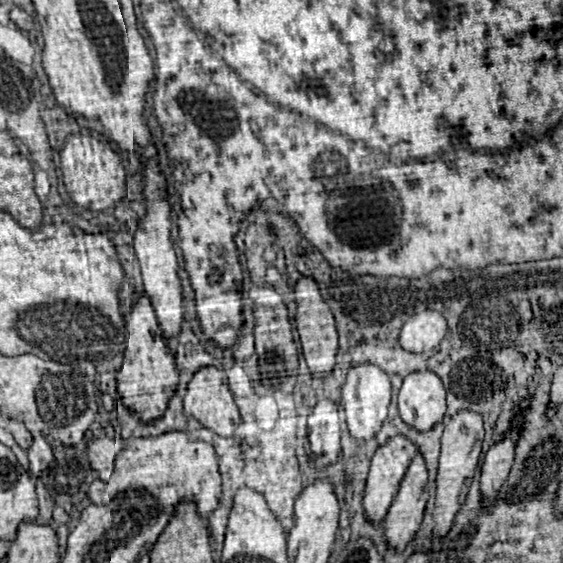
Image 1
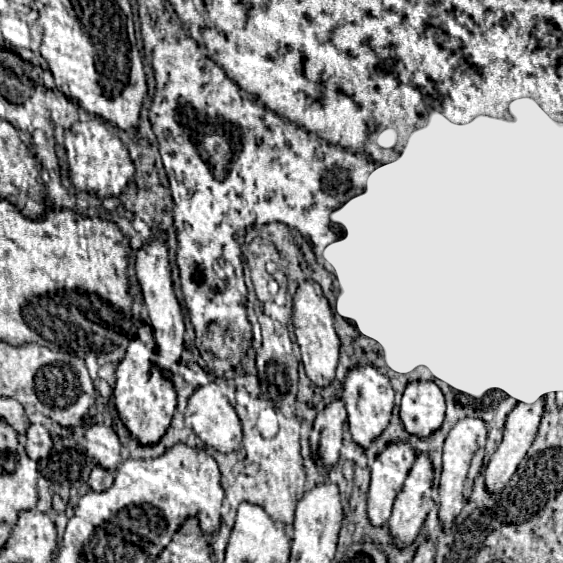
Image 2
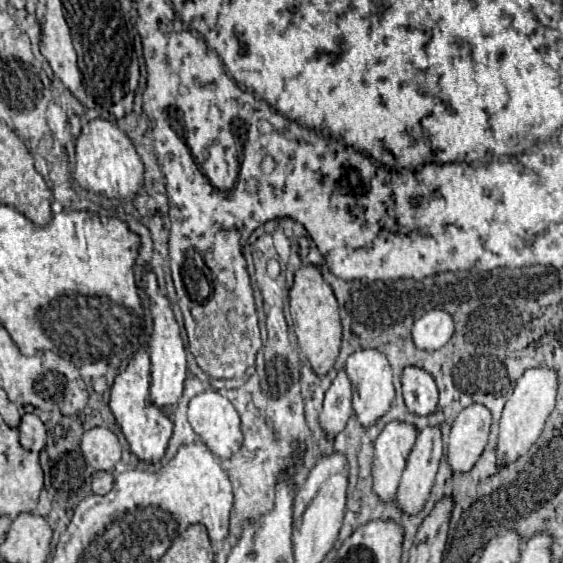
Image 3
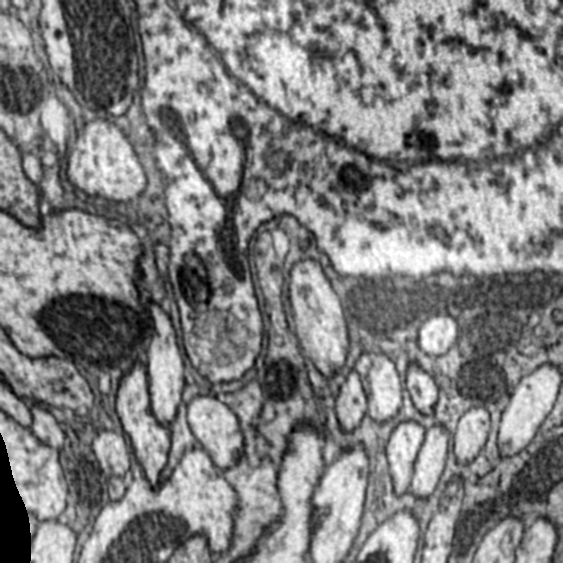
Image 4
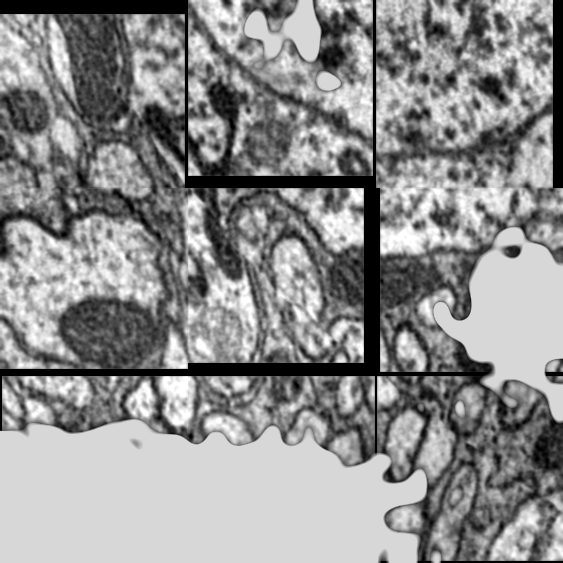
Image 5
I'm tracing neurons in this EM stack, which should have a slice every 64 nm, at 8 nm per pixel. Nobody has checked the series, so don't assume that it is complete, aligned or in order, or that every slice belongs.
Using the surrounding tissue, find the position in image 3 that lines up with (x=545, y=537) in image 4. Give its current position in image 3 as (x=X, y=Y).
(x=552, y=537)

